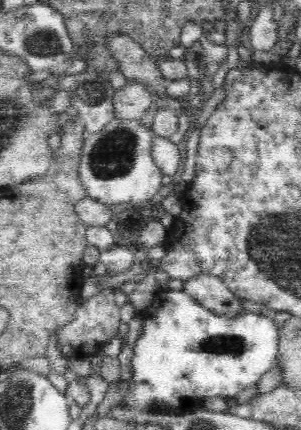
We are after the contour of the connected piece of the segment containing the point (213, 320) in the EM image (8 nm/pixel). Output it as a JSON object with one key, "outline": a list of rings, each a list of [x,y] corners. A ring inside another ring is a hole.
{"outline":[[[160,289],[159,294],[156,296],[152,304],[141,312],[143,316],[143,330],[134,346],[134,352],[132,355],[132,370],[133,380],[139,384],[139,386],[133,386],[131,388],[131,394],[125,398],[125,406],[129,408],[139,408],[139,410],[147,410],[147,408],[169,408],[169,400],[173,404],[173,398],[182,402],[178,406],[186,406],[188,402],[200,401],[204,402],[206,399],[211,399],[213,397],[221,397],[223,399],[235,398],[236,395],[245,390],[247,386],[252,386],[257,384],[258,380],[273,368],[276,364],[276,359],[278,358],[278,344],[279,344],[279,331],[280,329],[275,325],[275,320],[273,319],[274,313],[270,311],[270,314],[258,314],[249,311],[240,312],[239,315],[235,316],[221,316],[217,313],[201,306],[196,300],[193,300],[186,292],[182,290],[168,290]]]}

